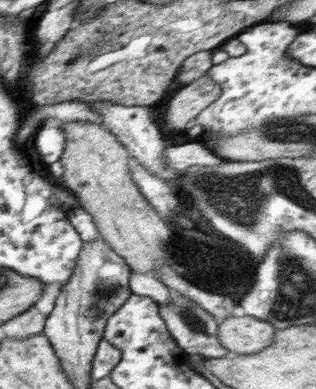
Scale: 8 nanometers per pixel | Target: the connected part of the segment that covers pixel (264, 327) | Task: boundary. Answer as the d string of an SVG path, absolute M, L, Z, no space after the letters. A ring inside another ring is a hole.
M240 313L220 322L218 340L232 355L259 353L275 340L272 323Z

